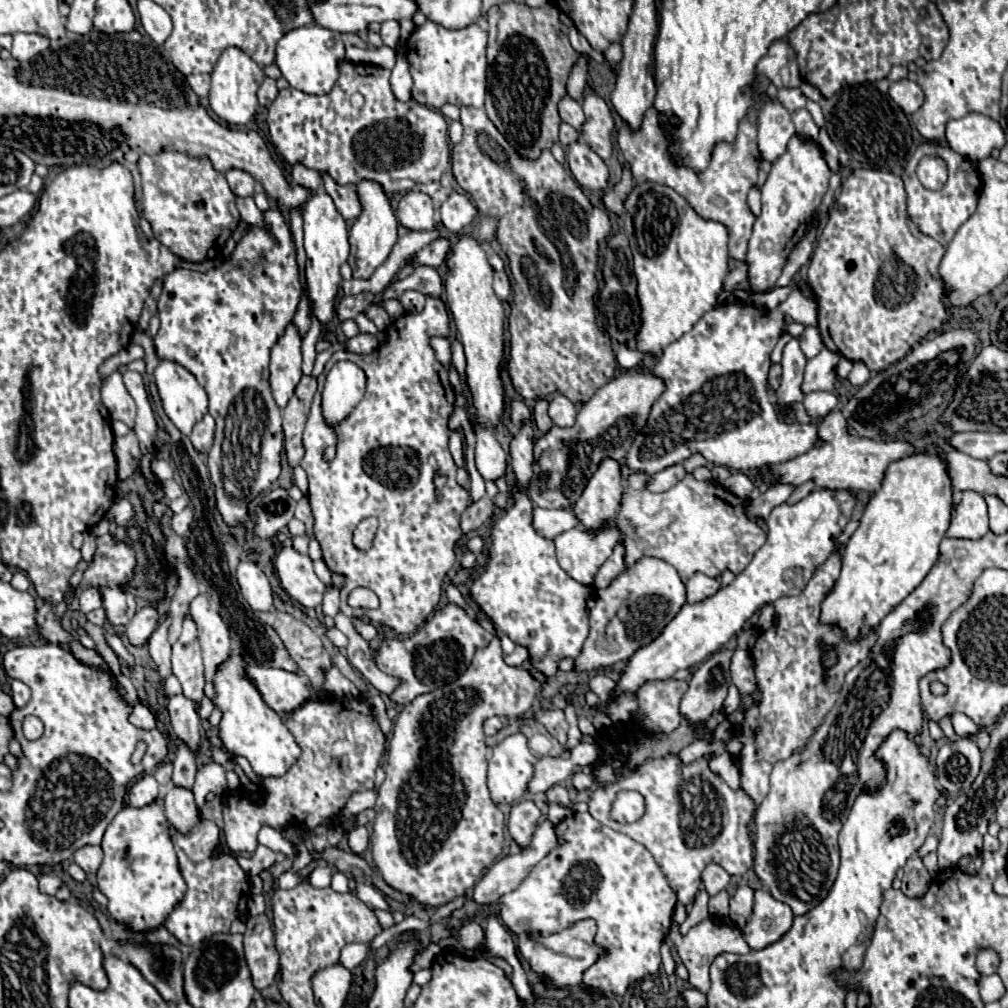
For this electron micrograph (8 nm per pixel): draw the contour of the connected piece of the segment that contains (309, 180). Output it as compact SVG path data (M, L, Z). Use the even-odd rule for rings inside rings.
M294 164L292 166L292 184L300 184L310 190L318 190L322 186L322 178L316 170L306 168L304 164Z

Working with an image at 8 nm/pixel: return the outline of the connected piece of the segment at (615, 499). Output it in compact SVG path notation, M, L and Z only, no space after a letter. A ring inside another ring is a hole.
M604 458L574 504L574 514L584 528L598 528L602 522L616 518L622 494L624 480L620 474L620 464L612 458Z

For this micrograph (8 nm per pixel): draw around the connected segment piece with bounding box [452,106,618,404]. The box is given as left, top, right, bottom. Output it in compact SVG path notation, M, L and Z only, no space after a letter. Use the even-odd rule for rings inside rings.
M462 106L460 124L464 126L464 138L452 148L454 178L462 190L474 198L480 214L494 214L500 220L498 242L508 256L510 272L516 282L512 312L508 318L510 380L524 398L538 400L546 398L544 394L560 392L574 404L588 402L600 386L614 378L618 366L610 338L596 324L594 304L598 292L598 240L612 232L610 218L602 208L592 206L570 170L558 164L548 150L544 150L534 162L518 158L480 108Z

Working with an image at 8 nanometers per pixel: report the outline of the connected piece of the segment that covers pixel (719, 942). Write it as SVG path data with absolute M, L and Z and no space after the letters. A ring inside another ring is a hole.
M704 920L702 924L694 926L686 935L679 932L679 925L673 923L668 934L668 942L672 946L676 946L678 956L682 960L682 964L686 966L686 970L690 972L690 984L694 988L698 988L700 992L708 992L708 968L712 964L712 960L722 954L722 952L734 952L734 954L748 954L750 946L746 944L746 940L742 938L742 932L738 926L734 924L714 924L712 920Z

